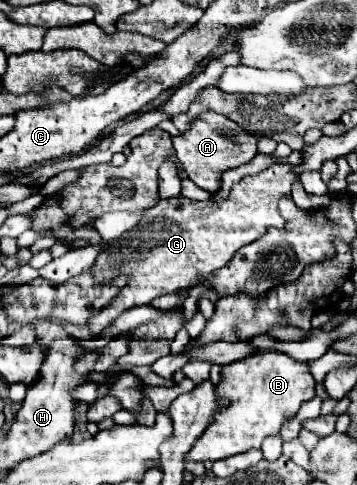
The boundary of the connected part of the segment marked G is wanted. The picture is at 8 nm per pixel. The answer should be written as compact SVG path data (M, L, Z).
M276 163L256 175L246 175L242 177L238 183L232 185L230 193L226 199L222 201L190 201L186 197L172 197L172 199L160 199L158 205L150 207L144 217L138 221L138 225L126 233L122 233L118 239L106 243L100 249L100 255L96 257L94 265L90 267L94 281L104 285L104 283L112 283L118 275L126 275L128 281L126 285L120 289L120 293L106 305L100 309L100 313L96 317L88 319L88 329L92 337L98 337L122 311L136 307L136 305L150 305L152 299L164 295L164 293L176 293L182 287L188 287L190 283L194 283L194 279L198 279L198 275L206 275L210 271L218 271L222 269L232 257L234 253L244 247L246 243L252 243L254 239L258 239L260 235L264 235L264 231L268 227L284 227L284 219L278 215L278 199L282 195L290 195L292 183L298 179L298 175L292 171L292 165L284 165L284 163Z

